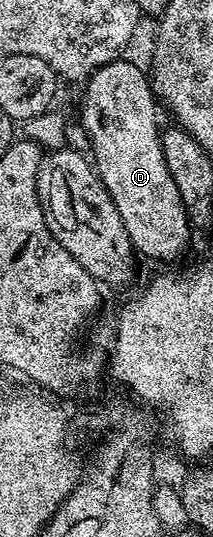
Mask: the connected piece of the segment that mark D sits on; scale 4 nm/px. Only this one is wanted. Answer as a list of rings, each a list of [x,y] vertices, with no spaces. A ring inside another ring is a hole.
[[[118,58],[97,68],[86,80],[85,86],[87,88],[83,91],[79,119],[83,122],[84,133],[91,138],[91,151],[95,154],[94,169],[117,207],[135,251],[140,256],[148,255],[151,259],[167,263],[163,265],[171,265],[174,259],[179,259],[186,253],[192,232],[189,230],[187,210],[183,208],[181,193],[177,193],[177,185],[165,165],[161,126],[159,127],[159,119],[155,116],[157,98],[152,92],[148,72]]]

